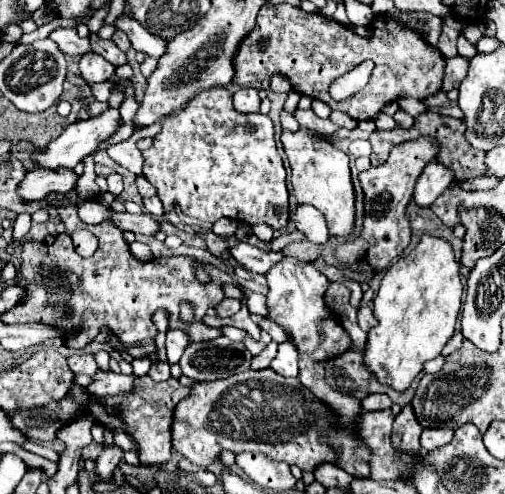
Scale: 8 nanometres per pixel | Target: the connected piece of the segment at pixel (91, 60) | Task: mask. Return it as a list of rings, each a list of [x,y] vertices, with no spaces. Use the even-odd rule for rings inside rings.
[[[85,53],[79,61],[79,71],[89,85],[109,81],[115,75],[115,67],[99,53]]]

